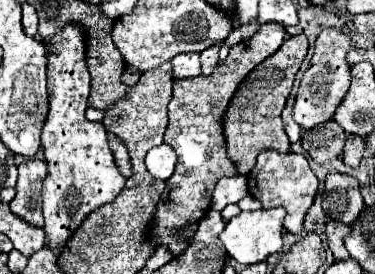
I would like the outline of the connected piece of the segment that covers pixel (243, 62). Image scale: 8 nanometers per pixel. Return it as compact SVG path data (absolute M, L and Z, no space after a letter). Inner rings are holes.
M265 23L251 39L233 45L227 59L219 63L211 75L197 75L191 79L173 81L173 97L169 101L169 125L163 141L175 149L177 165L171 179L165 181L165 191L157 203L157 209L153 211L151 227L147 229L147 239L153 241L157 247L167 247L173 257L183 253L191 245L191 237L181 235L181 229L197 223L209 211L215 183L225 175L239 173L235 163L227 159L223 115L245 75L281 47L285 33L287 31L283 25Z

